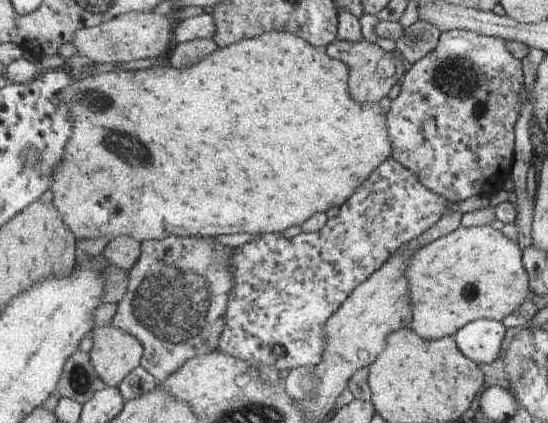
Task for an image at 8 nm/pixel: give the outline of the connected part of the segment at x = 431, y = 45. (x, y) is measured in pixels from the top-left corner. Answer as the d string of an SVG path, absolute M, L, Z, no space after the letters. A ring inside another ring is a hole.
M417 21L404 30L404 36L397 43L397 50L411 66L435 51L442 33L430 23Z

